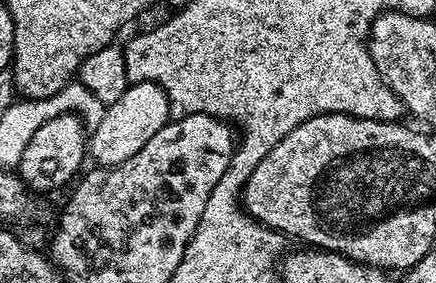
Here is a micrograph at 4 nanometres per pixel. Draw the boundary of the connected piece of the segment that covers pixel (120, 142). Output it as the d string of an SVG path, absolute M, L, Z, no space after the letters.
M130 83L119 101L108 104L103 113L103 121L87 135L87 155L94 159L97 167L115 168L123 161L135 157L159 129L170 122L169 98L159 85L154 83Z

